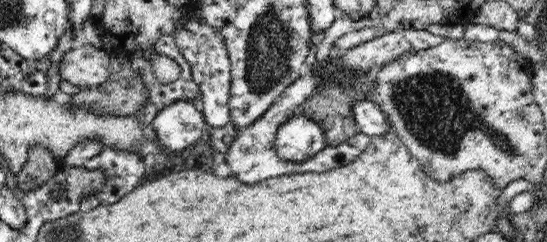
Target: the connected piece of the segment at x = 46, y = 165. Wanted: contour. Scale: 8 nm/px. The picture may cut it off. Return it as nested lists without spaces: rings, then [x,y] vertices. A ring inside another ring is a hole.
[[[42,145],[28,150],[26,162],[18,172],[18,186],[22,192],[30,192],[44,182],[48,182],[56,174],[58,161],[55,156]]]

